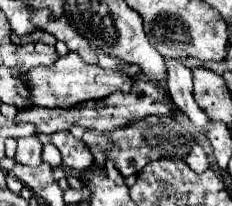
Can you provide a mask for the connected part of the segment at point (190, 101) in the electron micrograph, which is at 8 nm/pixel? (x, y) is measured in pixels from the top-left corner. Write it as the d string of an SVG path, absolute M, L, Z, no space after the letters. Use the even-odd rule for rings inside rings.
M166 61L166 67L168 67L168 91L172 95L172 101L202 131L210 123L210 119L194 101L192 71L180 63L168 63L168 61Z

